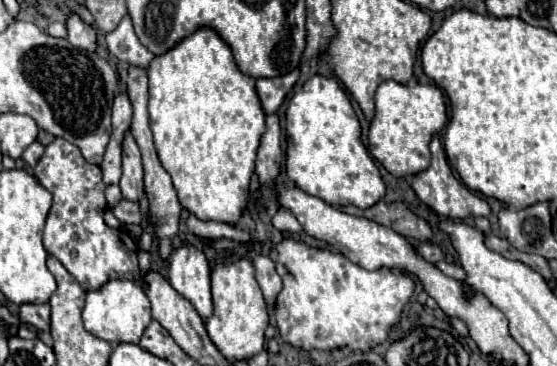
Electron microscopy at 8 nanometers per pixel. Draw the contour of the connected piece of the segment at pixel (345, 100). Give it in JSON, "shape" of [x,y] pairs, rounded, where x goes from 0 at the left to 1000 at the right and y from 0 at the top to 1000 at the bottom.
{"shape":[[[560,208],[521,268],[513,306],[513,470],[549,530],[578,541],[592,563],[671,563],[693,514],[682,470],[646,377],[646,333],[628,268],[596,208]]]}

